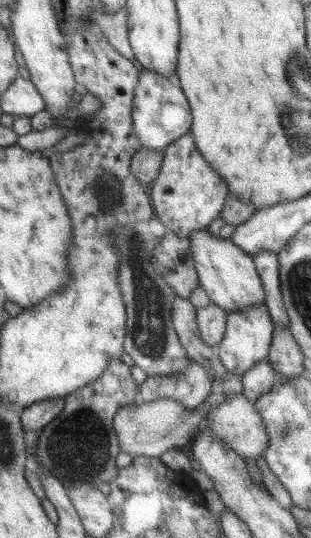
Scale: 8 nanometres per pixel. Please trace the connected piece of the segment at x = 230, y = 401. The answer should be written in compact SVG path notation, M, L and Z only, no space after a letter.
M242 393L226 395L220 405L207 411L205 421L207 421L208 428L219 439L222 439L227 447L230 447L244 458L259 459L267 447L268 437L263 420L254 408L254 404L247 401Z

